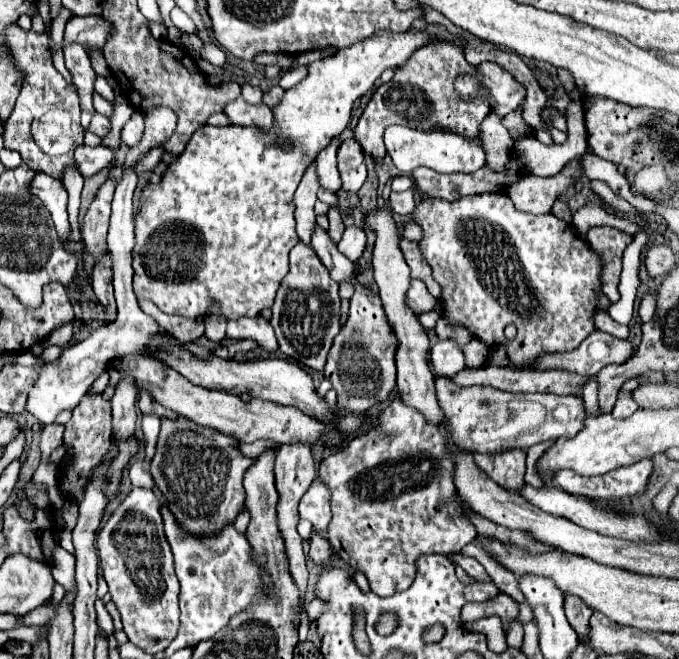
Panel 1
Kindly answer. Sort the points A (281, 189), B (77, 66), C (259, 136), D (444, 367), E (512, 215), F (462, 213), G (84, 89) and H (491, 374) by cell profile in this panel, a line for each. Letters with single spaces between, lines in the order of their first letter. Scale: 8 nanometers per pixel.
A C
B G
D
E F
H

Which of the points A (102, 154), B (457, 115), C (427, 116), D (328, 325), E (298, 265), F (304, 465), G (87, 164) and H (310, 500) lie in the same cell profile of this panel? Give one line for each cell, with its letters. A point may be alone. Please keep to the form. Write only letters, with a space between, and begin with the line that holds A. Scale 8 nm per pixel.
A G
B C
D E
F
H

